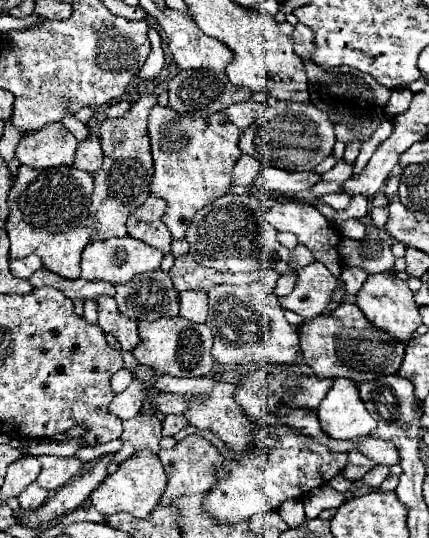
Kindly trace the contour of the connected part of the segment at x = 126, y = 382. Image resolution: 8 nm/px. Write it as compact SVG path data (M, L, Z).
M123 368L120 369L114 376L111 378L111 388L112 391L117 394L123 392L133 381L132 373Z

